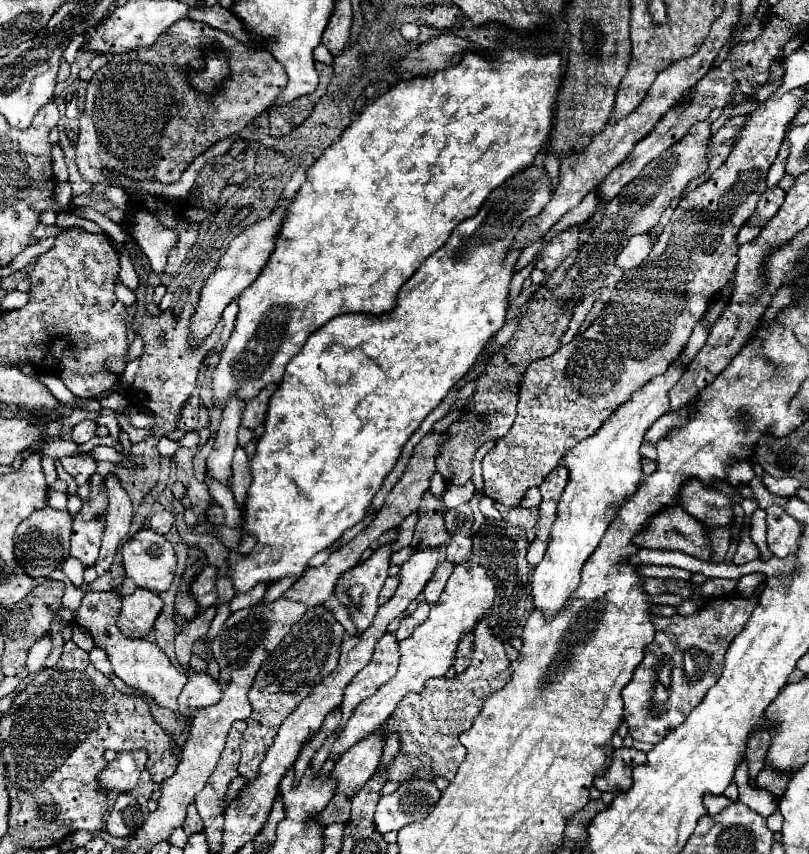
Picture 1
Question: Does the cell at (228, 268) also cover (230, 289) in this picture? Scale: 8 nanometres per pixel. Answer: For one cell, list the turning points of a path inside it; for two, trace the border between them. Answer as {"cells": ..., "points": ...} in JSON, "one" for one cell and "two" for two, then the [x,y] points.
{"cells":"one","points":[[222,281]]}

